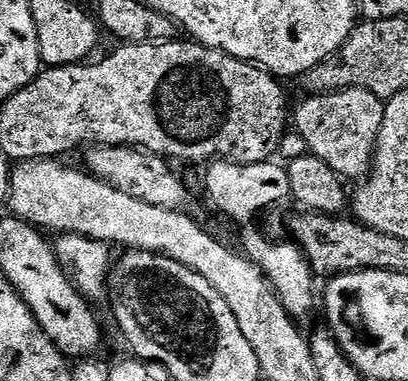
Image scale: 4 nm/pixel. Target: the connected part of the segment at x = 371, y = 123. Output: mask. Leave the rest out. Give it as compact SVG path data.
M360 88L311 94L293 108L293 128L299 131L310 155L316 156L341 178L358 181L368 175L383 121L384 101Z

